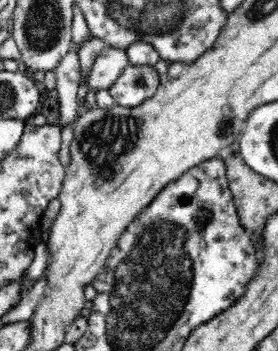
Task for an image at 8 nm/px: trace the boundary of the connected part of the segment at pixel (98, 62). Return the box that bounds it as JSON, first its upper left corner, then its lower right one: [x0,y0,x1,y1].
[88,46,128,92]

